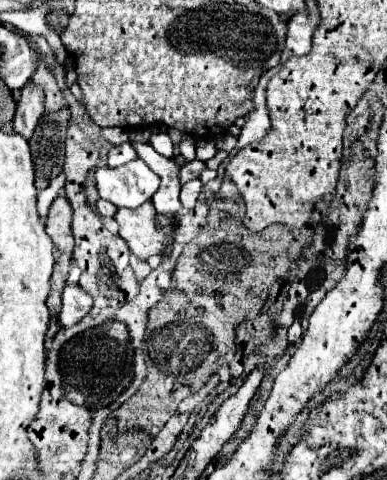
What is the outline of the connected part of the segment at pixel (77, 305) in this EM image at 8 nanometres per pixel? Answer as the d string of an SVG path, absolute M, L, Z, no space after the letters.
M67 286L63 290L63 310L59 314L59 324L63 328L77 324L93 306L91 296L79 286Z

